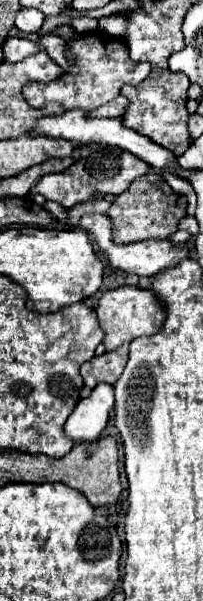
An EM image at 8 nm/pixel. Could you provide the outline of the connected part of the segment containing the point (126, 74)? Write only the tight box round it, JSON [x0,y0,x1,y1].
[23,31,151,111]

